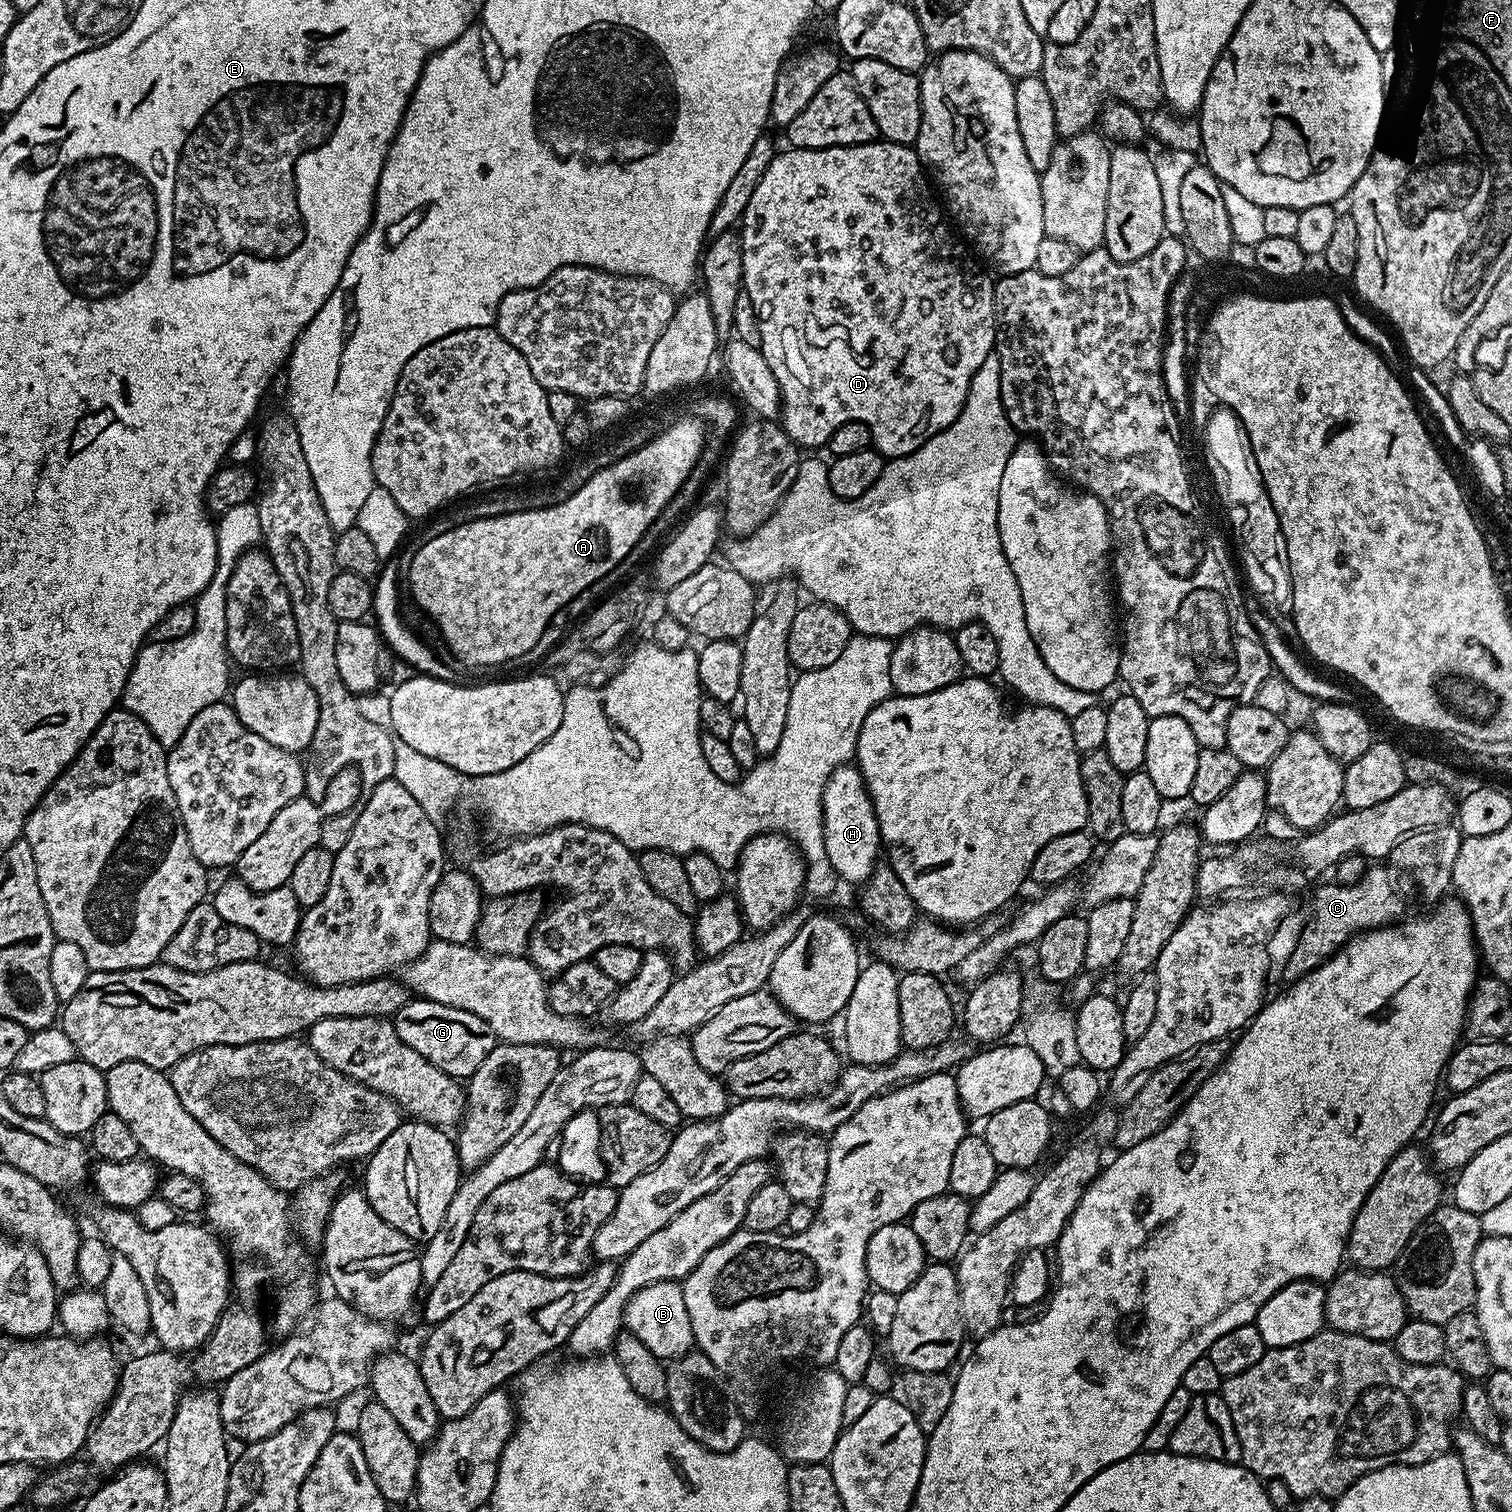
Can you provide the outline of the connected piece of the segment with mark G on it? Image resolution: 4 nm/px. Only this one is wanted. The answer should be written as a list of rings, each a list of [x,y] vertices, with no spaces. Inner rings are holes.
[[[412,998],[394,1017],[396,1033],[410,1050],[418,1050],[426,1062],[438,1066],[448,1076],[467,1078],[482,1066],[482,1058],[490,1054],[497,1044],[495,1034],[478,1018],[478,1014],[470,1014],[466,1010],[458,1010],[454,1006],[442,1006],[433,1000]]]

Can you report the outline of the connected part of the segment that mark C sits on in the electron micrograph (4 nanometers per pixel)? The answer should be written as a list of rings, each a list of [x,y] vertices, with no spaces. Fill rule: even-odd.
[[[1384,866],[1365,867],[1362,878],[1353,884],[1331,882],[1324,884],[1312,896],[1312,921],[1308,929],[1300,936],[1292,957],[1288,960],[1288,968],[1297,977],[1313,972],[1319,964],[1323,964],[1339,948],[1353,936],[1368,932],[1371,928],[1382,928],[1403,917],[1404,904],[1398,893],[1392,889],[1392,880]]]

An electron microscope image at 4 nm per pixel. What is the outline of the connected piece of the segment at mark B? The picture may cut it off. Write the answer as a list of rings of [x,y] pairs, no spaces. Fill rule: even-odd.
[[[675,1280],[654,1282],[638,1290],[638,1294],[634,1294],[634,1298],[630,1298],[626,1306],[624,1322],[627,1331],[641,1339],[650,1354],[654,1354],[659,1360],[671,1362],[693,1351],[692,1327],[690,1314],[686,1310],[684,1290]]]

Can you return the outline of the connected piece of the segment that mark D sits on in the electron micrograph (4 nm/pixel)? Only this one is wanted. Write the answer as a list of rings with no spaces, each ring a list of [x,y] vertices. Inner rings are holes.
[[[877,138],[870,144],[847,144],[841,148],[789,147],[787,151],[788,152],[784,152],[784,150],[777,151],[776,156],[770,162],[770,166],[766,166],[766,174],[762,174],[762,182],[758,182],[758,186],[754,189],[754,194],[750,198],[750,203],[746,205],[744,217],[741,218],[738,225],[740,245],[742,246],[742,270],[744,271],[743,291],[750,294],[750,302],[754,302],[754,310],[760,319],[760,353],[764,355],[766,362],[770,366],[770,370],[774,372],[774,378],[778,380],[784,433],[801,449],[807,450],[807,448],[812,448],[808,450],[820,450],[827,445],[830,434],[834,434],[834,430],[838,430],[838,426],[842,426],[851,420],[857,420],[865,424],[870,430],[872,444],[881,456],[885,458],[908,456],[914,450],[918,450],[922,447],[932,436],[936,436],[939,432],[946,430],[954,423],[958,418],[958,414],[964,408],[966,398],[971,393],[974,374],[982,366],[982,362],[986,362],[988,355],[994,351],[996,342],[996,302],[994,299],[993,277],[988,277],[987,274],[968,257],[969,249],[965,247],[963,243],[960,243],[961,245],[956,244],[957,233],[950,227],[941,205],[938,203],[938,200],[938,205],[936,205],[936,200],[932,197],[931,190],[928,189],[929,177],[926,175],[925,165],[922,163],[920,155],[916,153],[915,147],[906,144],[895,144],[889,140]]]

